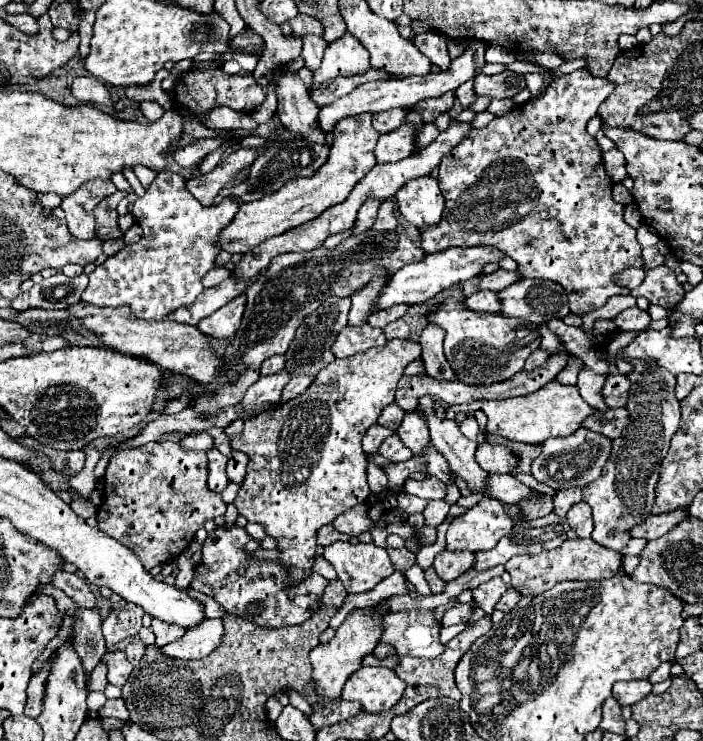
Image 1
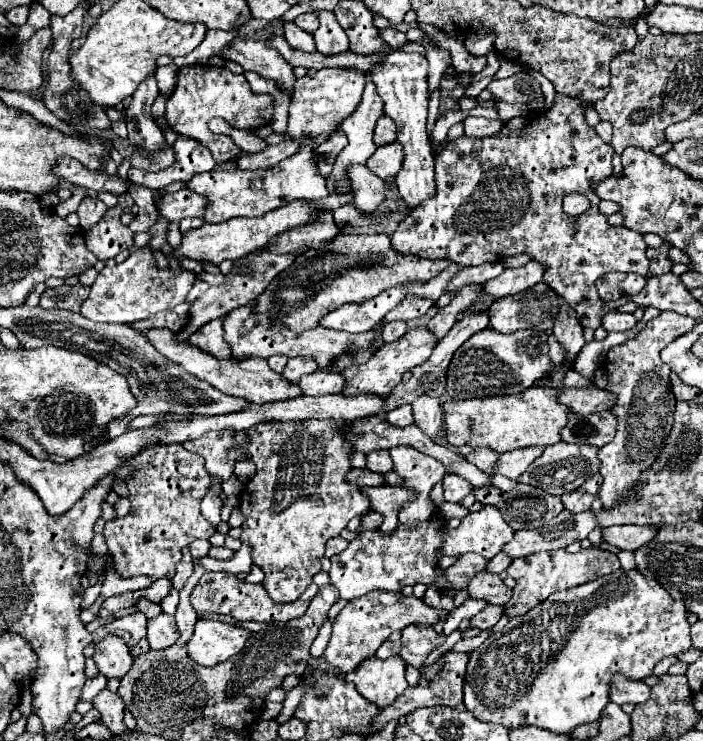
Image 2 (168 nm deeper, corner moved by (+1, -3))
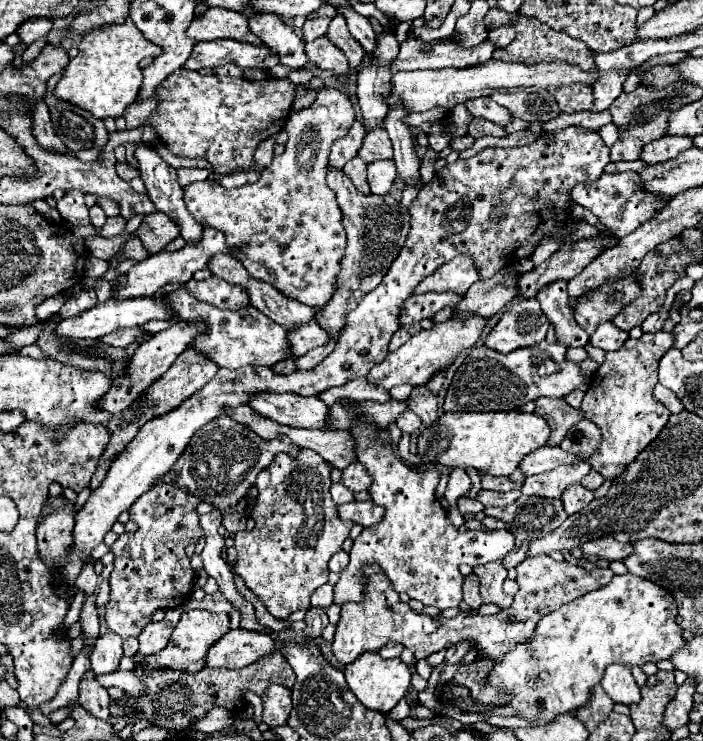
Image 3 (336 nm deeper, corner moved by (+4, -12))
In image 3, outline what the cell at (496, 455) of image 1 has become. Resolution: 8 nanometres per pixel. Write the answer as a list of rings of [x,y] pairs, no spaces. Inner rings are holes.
[[[538,448],[536,452],[528,454],[522,462],[520,462],[520,470],[524,476],[532,476],[532,474],[542,474],[548,472],[550,468],[556,468],[560,464],[576,464],[576,462],[584,462],[582,456],[572,456],[572,452],[564,452],[562,448]]]

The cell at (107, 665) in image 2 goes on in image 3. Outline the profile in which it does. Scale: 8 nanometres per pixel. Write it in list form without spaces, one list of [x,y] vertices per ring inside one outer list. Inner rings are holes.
[[[106,632],[104,636],[98,638],[90,654],[90,664],[96,674],[108,674],[116,670],[120,658],[122,658],[122,638],[116,636],[114,632]]]

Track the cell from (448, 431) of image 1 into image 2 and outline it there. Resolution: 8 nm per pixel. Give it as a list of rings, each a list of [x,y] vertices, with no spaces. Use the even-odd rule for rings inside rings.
[[[419,397],[413,405],[413,417],[415,417],[415,425],[419,429],[423,429],[423,433],[431,439],[437,439],[439,433],[443,431],[443,409],[439,399],[433,397]]]

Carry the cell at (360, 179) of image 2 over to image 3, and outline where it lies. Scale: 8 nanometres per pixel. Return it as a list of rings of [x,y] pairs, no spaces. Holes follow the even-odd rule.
[[[356,156],[356,158],[352,158],[348,164],[344,164],[344,172],[352,178],[354,186],[356,186],[360,192],[370,194],[368,182],[366,182],[366,166],[368,166],[368,164]]]

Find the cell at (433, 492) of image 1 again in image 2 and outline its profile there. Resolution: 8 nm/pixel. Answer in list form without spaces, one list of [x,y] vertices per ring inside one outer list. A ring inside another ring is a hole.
[[[381,485],[381,487],[363,487],[363,493],[371,499],[371,509],[383,515],[381,531],[391,533],[397,527],[397,513],[399,509],[415,497],[415,491],[407,487],[393,487],[393,485]]]

